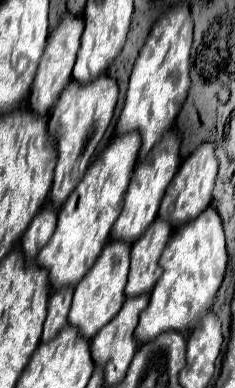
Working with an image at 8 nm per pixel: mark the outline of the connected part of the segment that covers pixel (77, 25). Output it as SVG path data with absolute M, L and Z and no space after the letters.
M64 16L62 22L58 24L58 28L50 34L34 84L32 84L32 94L30 94L30 108L34 112L38 112L38 116L48 116L48 112L52 110L52 106L56 104L62 88L72 80L72 68L76 62L76 52L80 46L80 36L84 30L84 20L76 18L76 16Z

